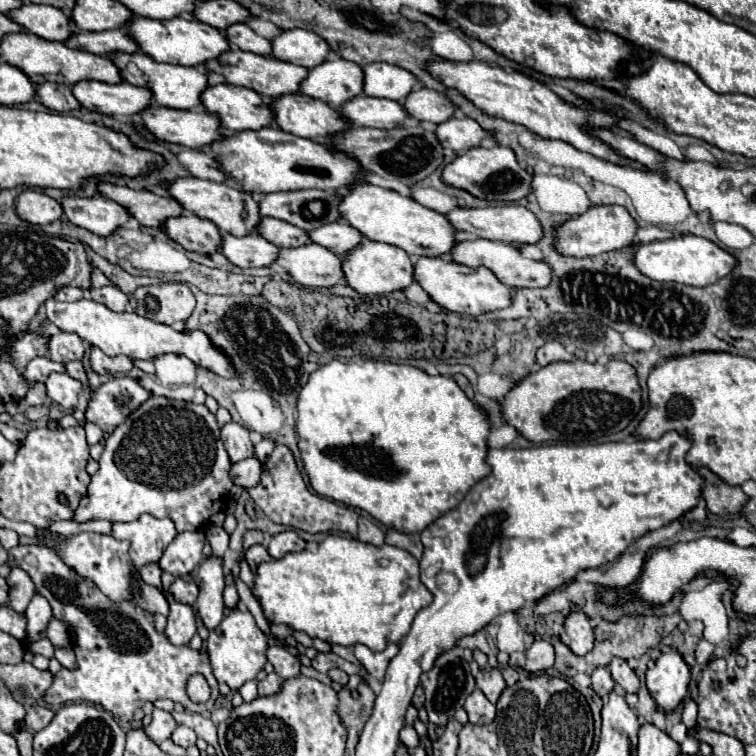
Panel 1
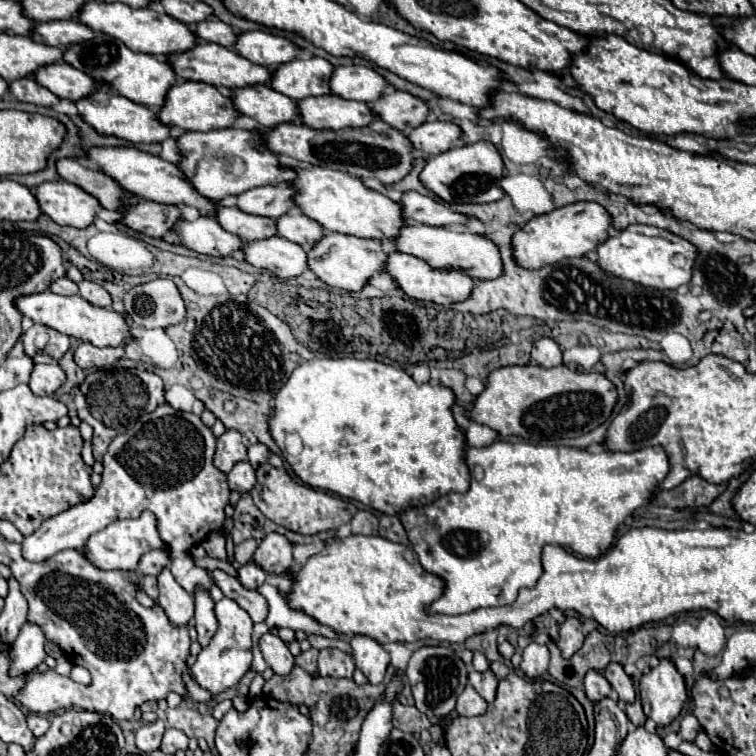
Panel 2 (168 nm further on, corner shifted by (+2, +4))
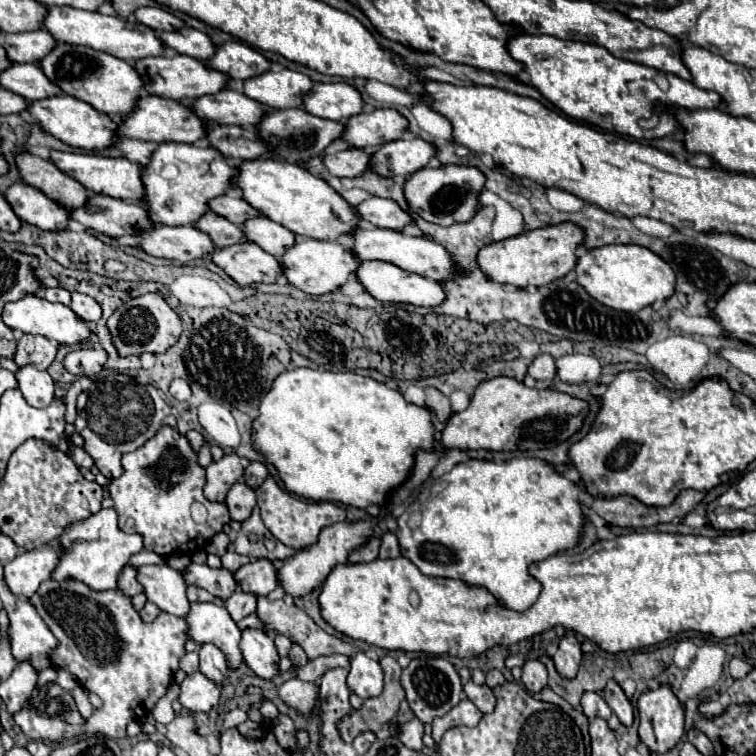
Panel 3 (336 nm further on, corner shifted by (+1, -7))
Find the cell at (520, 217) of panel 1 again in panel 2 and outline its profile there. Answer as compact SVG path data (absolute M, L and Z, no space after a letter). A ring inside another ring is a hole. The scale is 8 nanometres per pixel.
M406 192L402 198L402 204L404 204L406 220L410 222L424 222L430 226L450 226L450 224L462 226L466 222L472 222L472 216L452 212L444 204L428 196L422 196L418 192Z

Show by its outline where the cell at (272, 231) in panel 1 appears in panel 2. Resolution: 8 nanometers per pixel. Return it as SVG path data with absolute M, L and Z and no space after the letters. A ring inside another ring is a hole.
M226 206L218 208L216 210L216 220L220 222L220 226L224 230L240 236L244 242L264 240L264 238L272 238L272 236L278 234L274 218L246 214L238 208L226 208Z

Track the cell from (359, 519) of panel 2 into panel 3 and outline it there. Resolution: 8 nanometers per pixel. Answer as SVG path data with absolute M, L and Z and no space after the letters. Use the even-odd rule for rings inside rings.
M375 535L367 545L355 549L351 555L349 555L349 563L369 563L369 561L375 561L377 559L377 553L379 553L379 537Z

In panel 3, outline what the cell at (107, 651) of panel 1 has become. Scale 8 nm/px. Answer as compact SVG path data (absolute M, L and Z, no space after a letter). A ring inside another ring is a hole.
M47 579L39 591L29 599L43 621L51 627L53 635L59 639L59 647L55 651L55 667L73 671L79 679L81 687L99 695L103 699L103 707L93 711L91 719L87 719L85 725L65 725L63 719L47 719L43 715L33 713L31 709L19 711L19 715L13 715L15 723L21 727L21 731L33 739L33 741L51 741L51 743L63 743L75 735L103 735L111 739L125 737L127 725L135 721L143 721L147 713L155 707L157 699L167 693L167 687L171 685L173 671L179 669L179 659L185 655L185 643L187 643L187 625L181 617L161 613L153 623L143 623L139 613L133 609L131 599L127 599L121 591L91 591L83 583L55 583Z

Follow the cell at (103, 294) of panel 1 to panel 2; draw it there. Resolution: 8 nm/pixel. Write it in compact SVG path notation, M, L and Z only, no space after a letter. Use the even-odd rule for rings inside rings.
M82 280L82 282L78 284L78 288L80 288L80 296L82 296L84 300L88 300L90 304L102 306L102 308L110 308L110 306L112 306L112 296L110 296L110 292L104 290L100 284L90 282L90 280Z

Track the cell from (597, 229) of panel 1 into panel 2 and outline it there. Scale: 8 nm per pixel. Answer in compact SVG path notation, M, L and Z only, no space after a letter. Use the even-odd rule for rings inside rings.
M592 200L574 202L568 206L556 208L548 214L534 216L522 230L518 230L512 238L514 258L524 268L540 268L546 264L560 262L564 258L584 256L608 240L610 228L612 228L612 216L604 206Z

